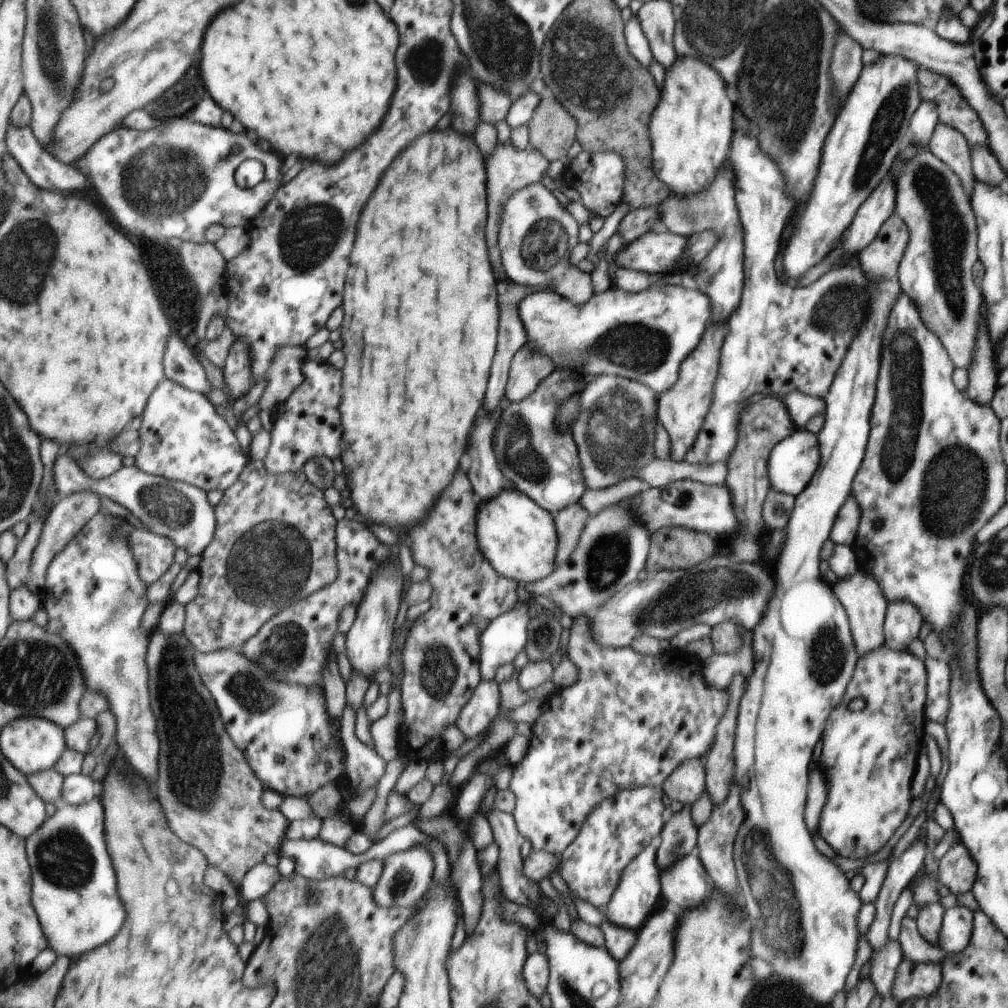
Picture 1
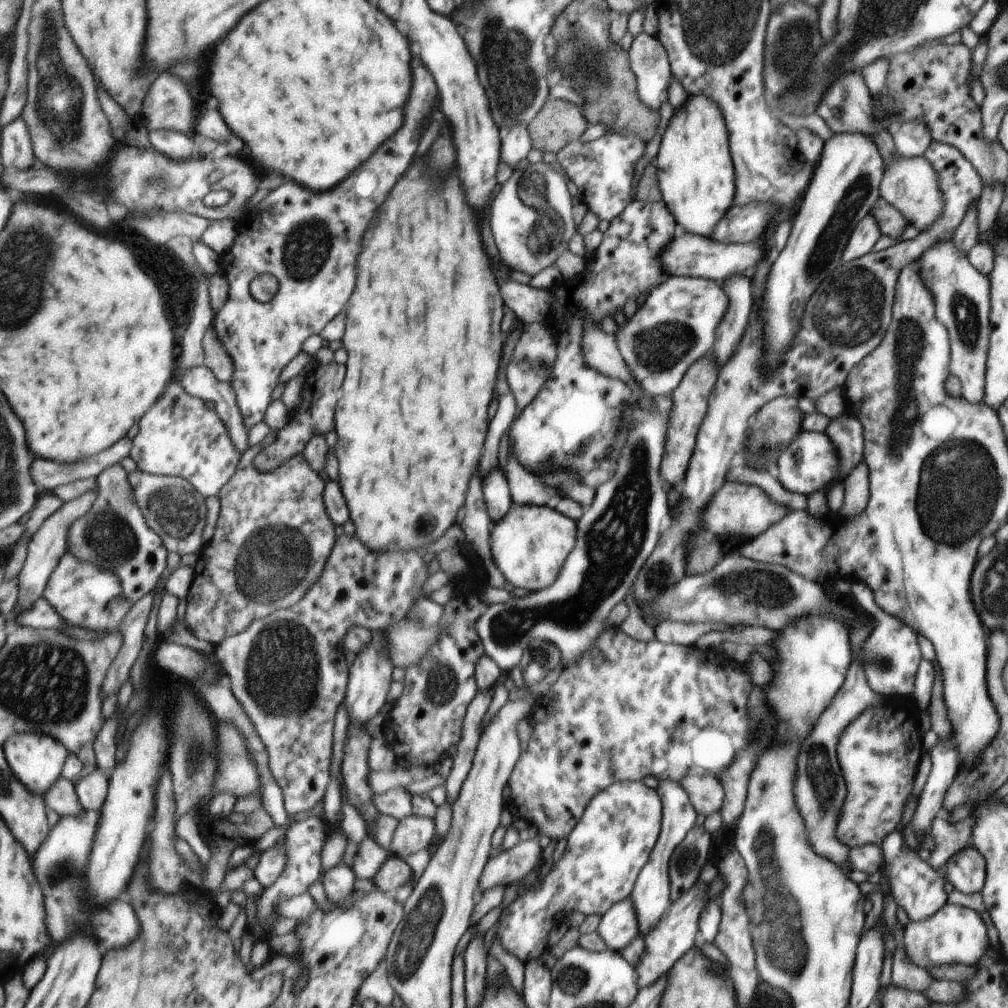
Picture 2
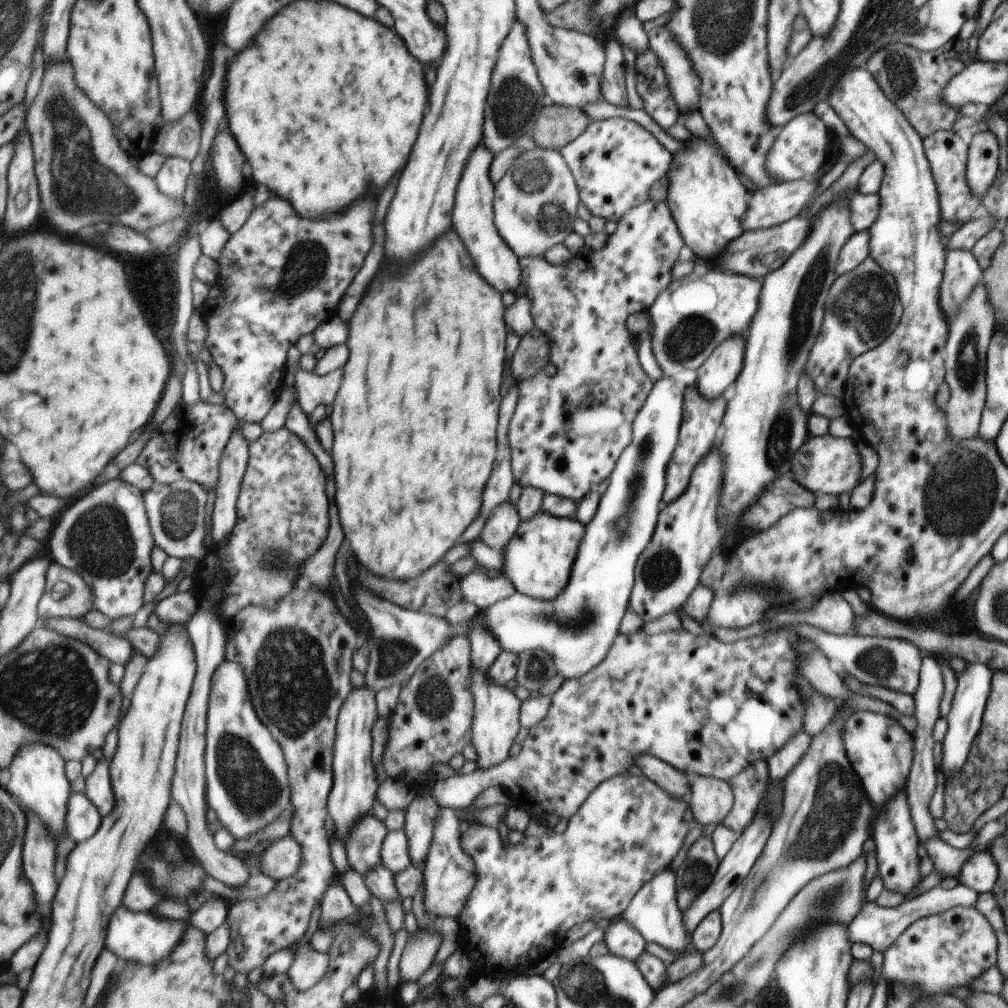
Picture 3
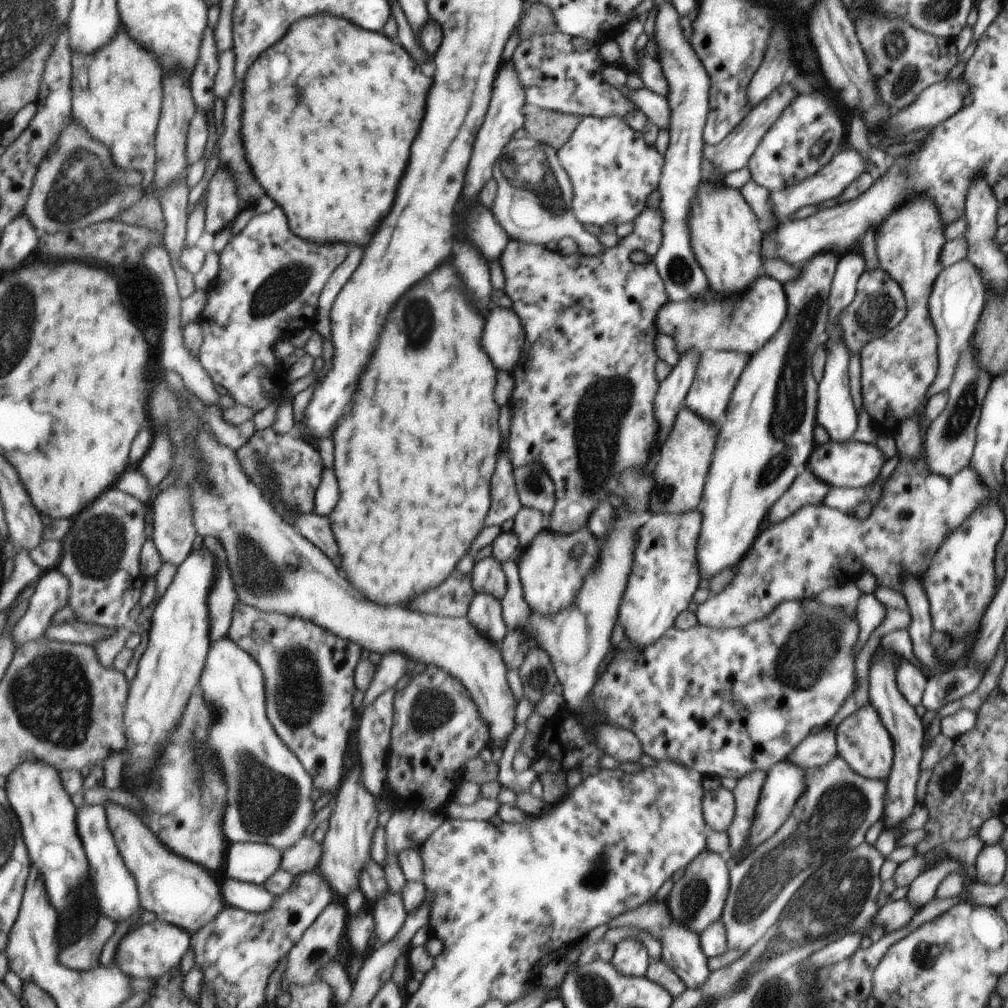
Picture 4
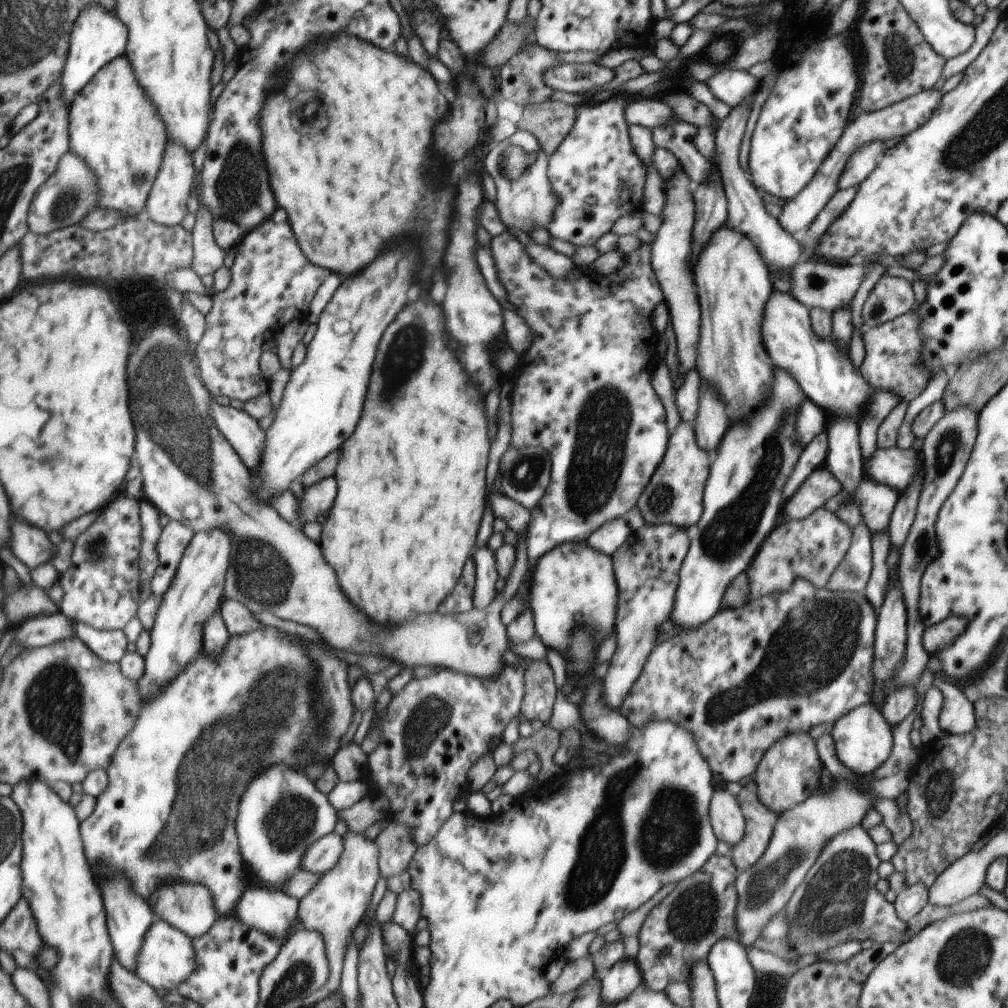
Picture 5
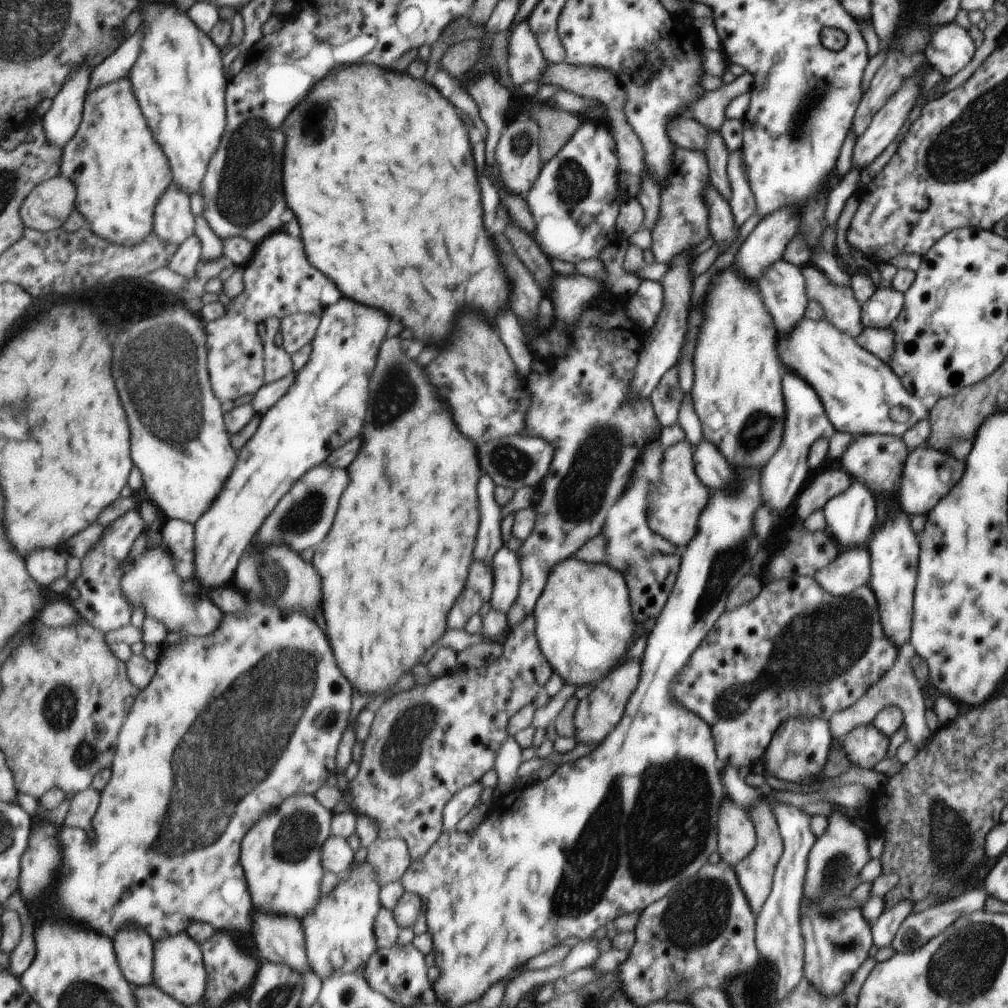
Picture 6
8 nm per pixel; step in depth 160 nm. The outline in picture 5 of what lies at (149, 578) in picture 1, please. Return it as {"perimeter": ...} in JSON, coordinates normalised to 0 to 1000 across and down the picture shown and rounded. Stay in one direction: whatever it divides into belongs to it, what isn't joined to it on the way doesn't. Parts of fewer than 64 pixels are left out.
{"perimeter":[[[116,494],[99,507],[95,517],[74,537],[71,557],[59,577],[63,583],[62,607],[74,618],[97,624],[123,624],[140,601],[140,542],[142,521],[139,498]]]}

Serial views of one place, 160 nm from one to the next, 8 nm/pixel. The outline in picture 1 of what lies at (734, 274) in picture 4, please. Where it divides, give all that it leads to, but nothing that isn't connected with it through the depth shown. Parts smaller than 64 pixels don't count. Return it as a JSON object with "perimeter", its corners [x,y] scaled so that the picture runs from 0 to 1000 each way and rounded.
{"perimeter":[[[670,57],[663,68],[659,69],[659,78],[656,83],[656,99],[652,99],[652,105],[644,118],[644,139],[647,140],[647,164],[651,169],[651,174],[664,184],[665,190],[674,191],[675,193],[688,193],[697,188],[703,182],[706,182],[707,176],[713,169],[713,165],[719,159],[721,143],[727,133],[727,99],[720,79],[705,65],[697,61],[688,57]]]}

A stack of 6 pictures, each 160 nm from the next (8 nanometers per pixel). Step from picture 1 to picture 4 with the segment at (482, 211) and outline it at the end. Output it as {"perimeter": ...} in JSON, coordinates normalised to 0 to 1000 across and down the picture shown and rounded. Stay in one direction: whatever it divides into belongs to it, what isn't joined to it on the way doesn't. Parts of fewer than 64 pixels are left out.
{"perimeter":[[[447,258],[434,264],[430,274],[422,274],[414,286],[406,286],[398,298],[394,298],[394,306],[386,312],[386,317],[376,333],[376,343],[370,349],[366,363],[362,363],[362,373],[358,373],[358,381],[352,389],[352,397],[348,407],[342,411],[342,417],[332,425],[332,464],[338,480],[338,496],[328,512],[330,528],[336,536],[340,562],[346,575],[362,587],[374,599],[400,599],[408,591],[422,587],[436,577],[449,565],[451,558],[461,550],[463,542],[471,534],[471,530],[479,524],[479,514],[485,504],[485,472],[489,468],[491,450],[494,450],[495,427],[493,427],[493,401],[489,399],[489,383],[491,383],[491,365],[483,351],[477,347],[475,337],[479,329],[479,313],[477,310],[463,298],[463,290],[459,288],[459,280],[455,278]]]}

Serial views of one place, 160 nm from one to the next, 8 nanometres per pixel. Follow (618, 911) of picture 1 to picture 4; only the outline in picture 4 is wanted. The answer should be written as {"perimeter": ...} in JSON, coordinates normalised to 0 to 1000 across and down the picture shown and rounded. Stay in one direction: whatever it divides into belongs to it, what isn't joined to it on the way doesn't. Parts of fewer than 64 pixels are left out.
{"perimeter":[[[618,932],[609,937],[609,945],[606,949],[606,956],[620,968],[635,969],[639,966],[645,952],[641,940],[635,933]]]}

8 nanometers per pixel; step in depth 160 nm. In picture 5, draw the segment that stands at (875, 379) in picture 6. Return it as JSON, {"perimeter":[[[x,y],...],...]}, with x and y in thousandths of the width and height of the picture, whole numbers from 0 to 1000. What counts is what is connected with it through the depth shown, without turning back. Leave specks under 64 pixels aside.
{"perimeter":[[[767,288],[763,294],[763,302],[759,302],[759,317],[755,319],[755,329],[759,329],[759,349],[763,349],[763,357],[769,363],[783,365],[791,377],[795,377],[795,385],[799,385],[799,393],[807,397],[809,403],[840,411],[850,417],[854,403],[862,397],[868,387],[862,383],[852,369],[848,369],[836,349],[832,349],[826,339],[813,337],[801,319],[802,308],[795,304],[787,294]]]}

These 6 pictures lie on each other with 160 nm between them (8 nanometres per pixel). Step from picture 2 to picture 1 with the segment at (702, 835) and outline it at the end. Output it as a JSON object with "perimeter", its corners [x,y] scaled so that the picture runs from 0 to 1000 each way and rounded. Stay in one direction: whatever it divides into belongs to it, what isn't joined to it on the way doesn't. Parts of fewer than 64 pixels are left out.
{"perimeter":[[[680,798],[673,806],[665,807],[664,813],[660,814],[659,820],[656,821],[654,839],[652,839],[652,857],[654,861],[659,862],[674,851],[680,851],[684,845],[689,845],[690,829],[693,823],[689,820],[685,809],[685,800]]]}

